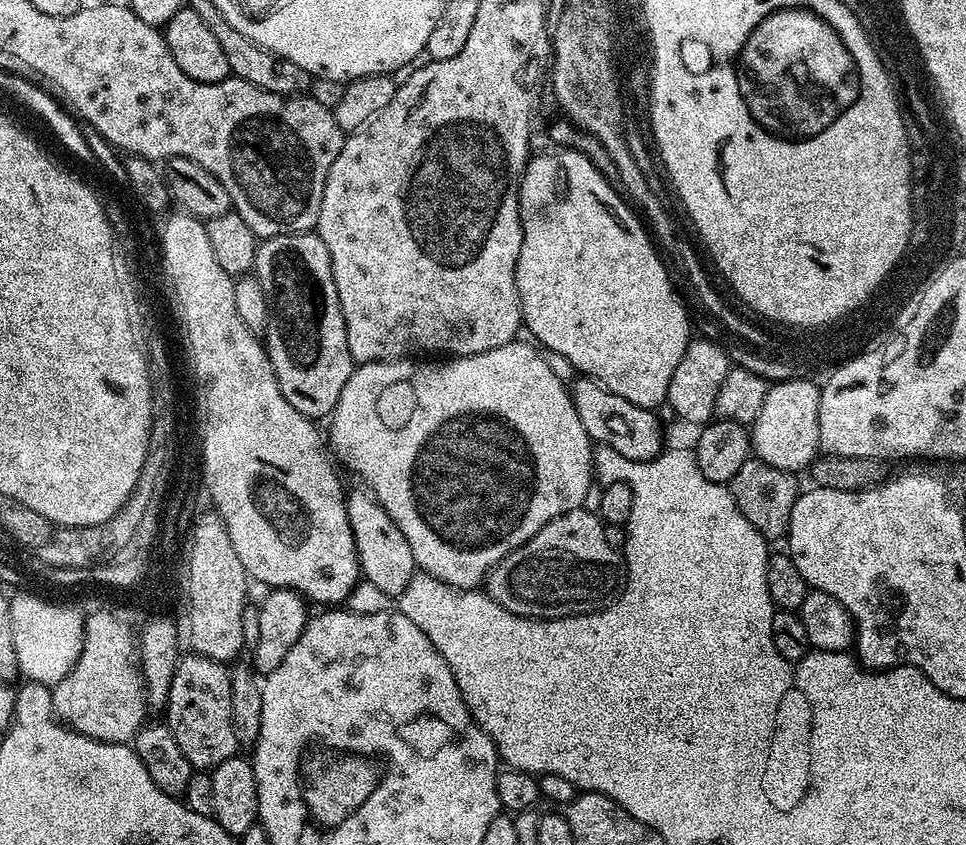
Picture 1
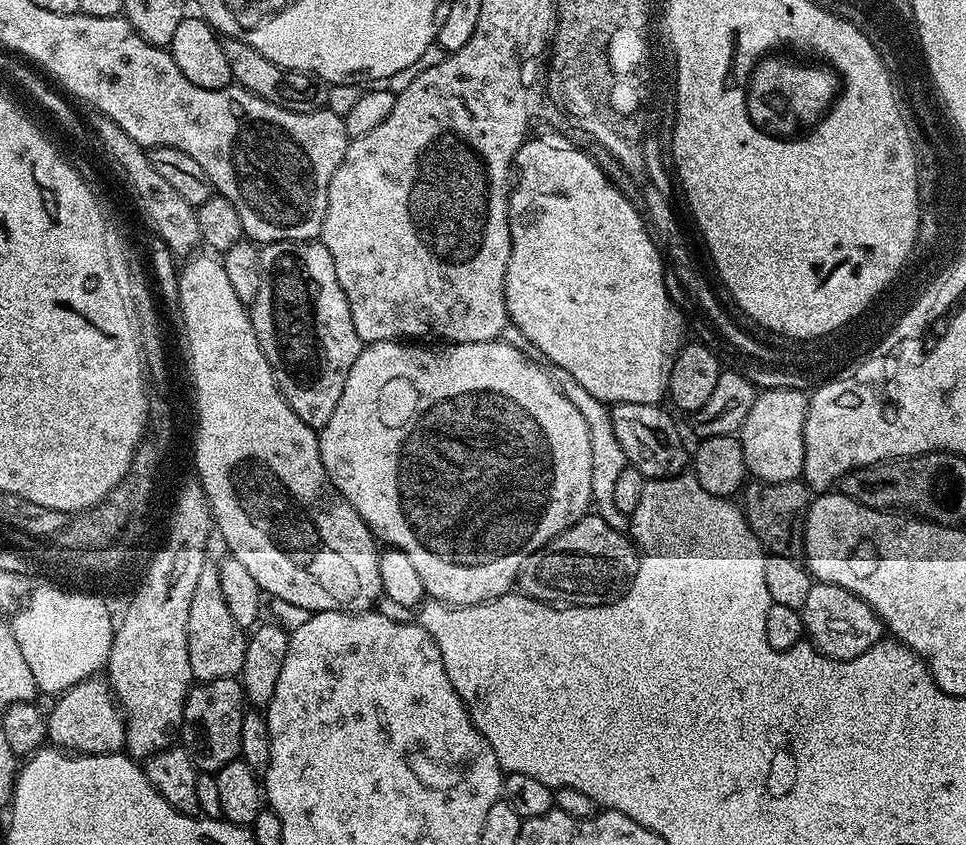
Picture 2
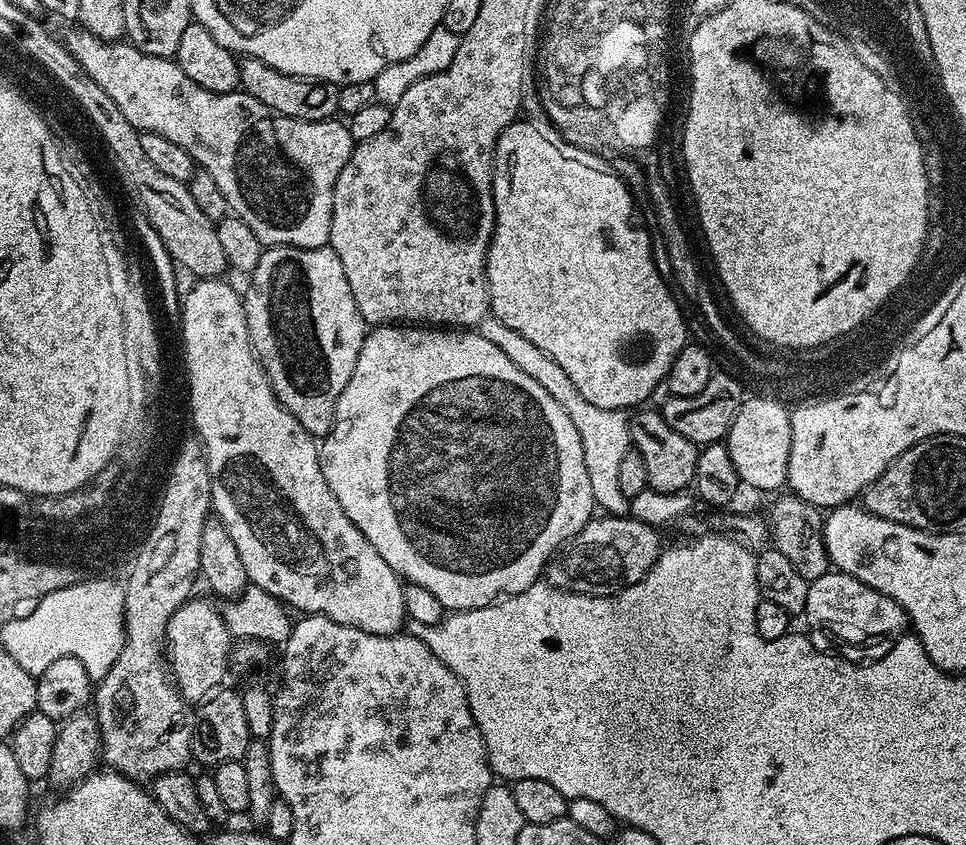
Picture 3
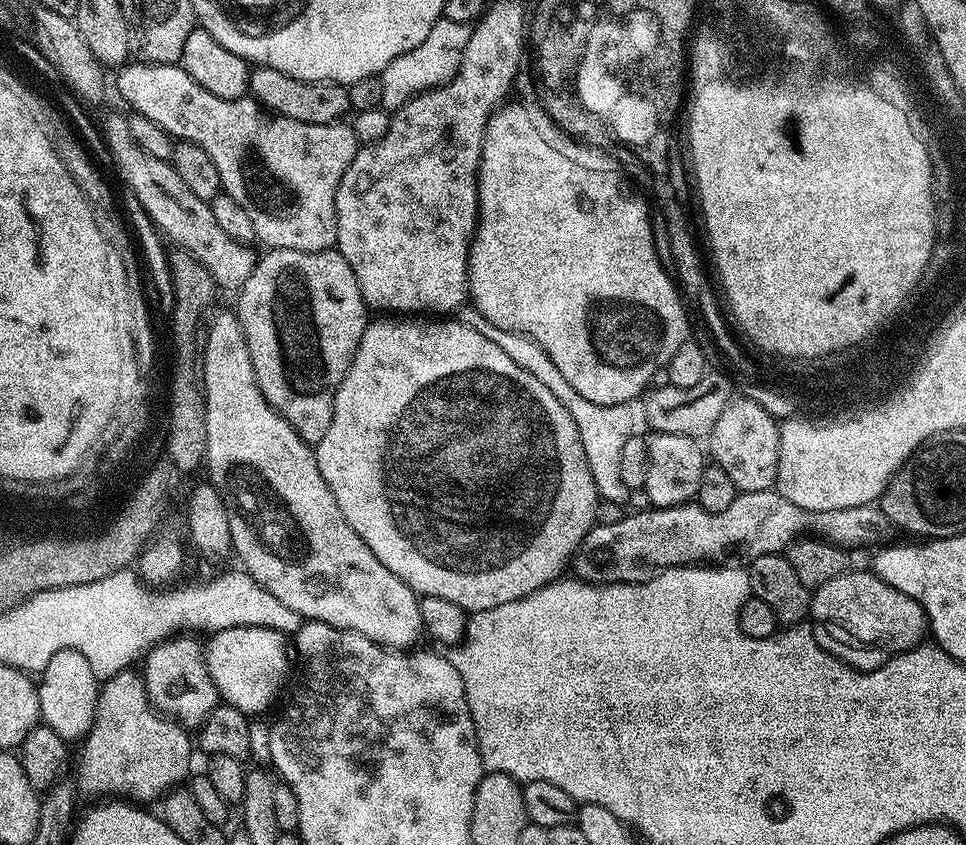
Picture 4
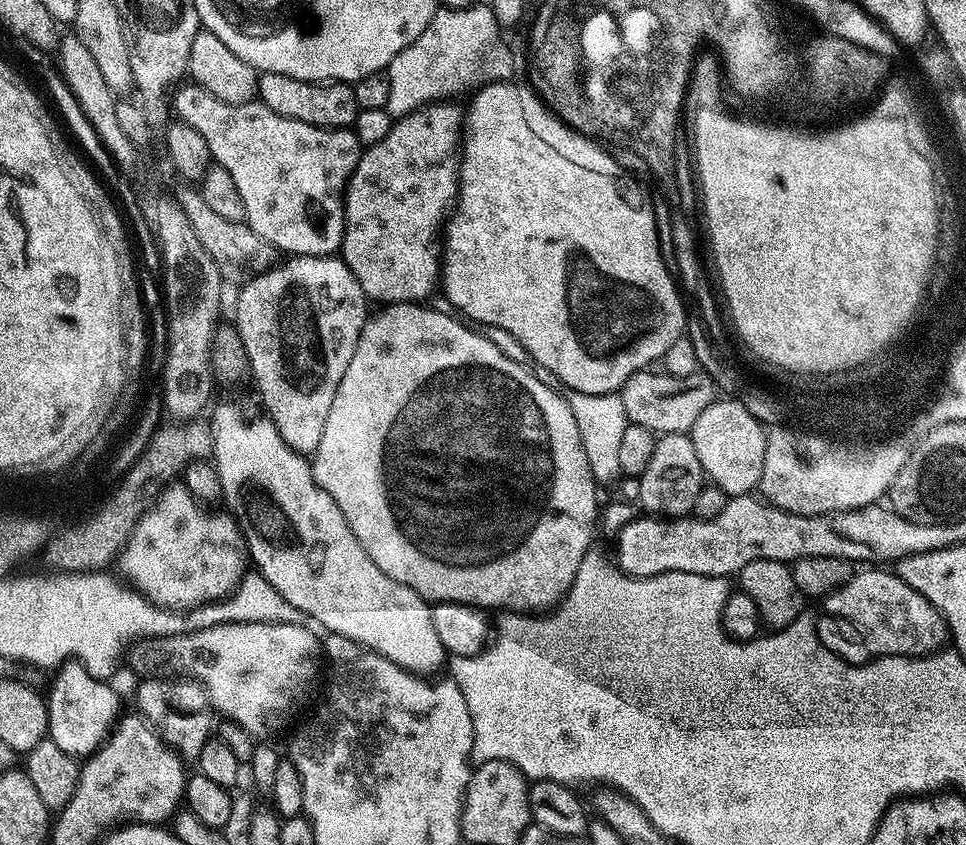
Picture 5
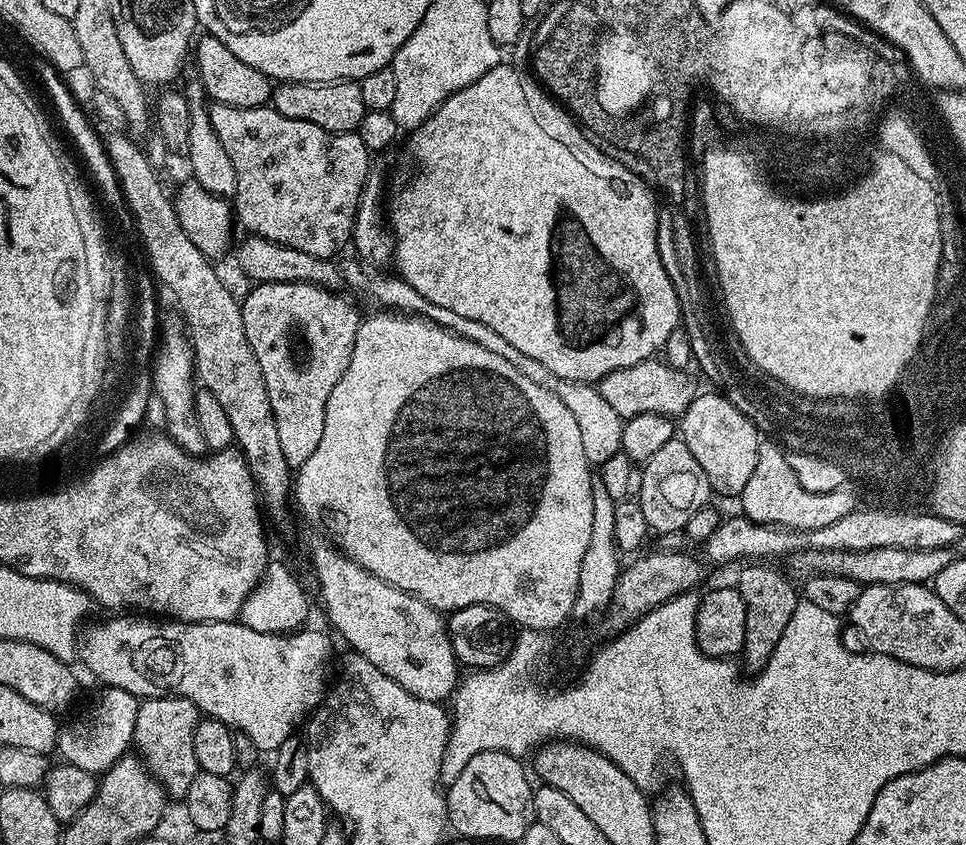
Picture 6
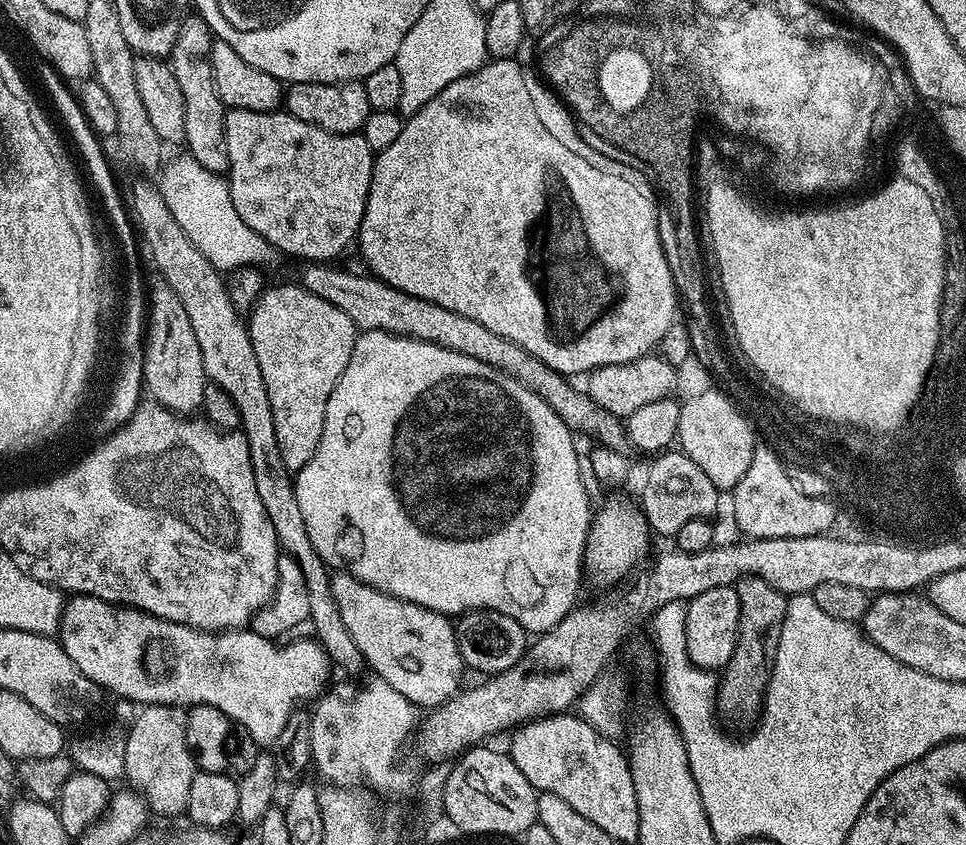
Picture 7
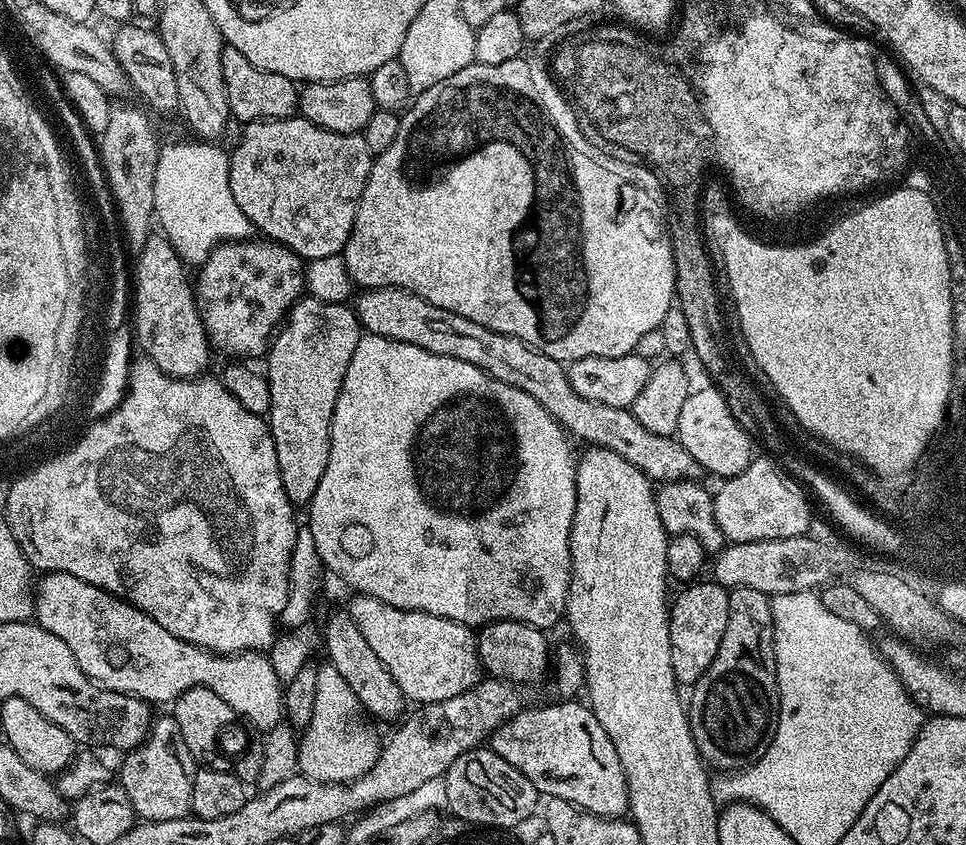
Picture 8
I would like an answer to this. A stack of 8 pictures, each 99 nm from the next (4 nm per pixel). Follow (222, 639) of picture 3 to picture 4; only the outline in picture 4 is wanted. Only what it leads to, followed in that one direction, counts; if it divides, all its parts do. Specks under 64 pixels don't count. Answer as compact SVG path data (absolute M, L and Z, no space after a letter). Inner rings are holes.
M169 638L157 644L146 654L148 665L142 671L148 701L157 713L176 721L185 730L199 729L218 703L214 682L204 665L204 648L196 638Z

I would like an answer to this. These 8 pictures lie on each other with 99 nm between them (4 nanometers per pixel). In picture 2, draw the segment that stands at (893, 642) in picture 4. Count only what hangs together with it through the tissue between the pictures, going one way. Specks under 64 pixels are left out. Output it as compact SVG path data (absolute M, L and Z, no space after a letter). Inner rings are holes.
M813 583L810 594L806 594L806 602L798 611L812 647L831 660L858 658L858 654L874 647L886 636L884 622L875 610L862 602L862 598L850 594L850 590L842 590L842 586L837 584Z

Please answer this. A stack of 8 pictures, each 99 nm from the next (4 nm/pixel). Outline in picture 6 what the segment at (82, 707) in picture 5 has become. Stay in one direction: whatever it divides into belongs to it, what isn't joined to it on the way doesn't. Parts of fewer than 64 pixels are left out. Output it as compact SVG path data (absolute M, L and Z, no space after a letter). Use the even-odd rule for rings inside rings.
M107 687L104 692L88 714L72 721L65 729L63 727L57 735L56 748L62 754L61 759L65 763L77 766L80 770L86 770L87 773L95 776L108 772L131 749L135 719L138 716L138 706L140 704L139 697L121 688Z

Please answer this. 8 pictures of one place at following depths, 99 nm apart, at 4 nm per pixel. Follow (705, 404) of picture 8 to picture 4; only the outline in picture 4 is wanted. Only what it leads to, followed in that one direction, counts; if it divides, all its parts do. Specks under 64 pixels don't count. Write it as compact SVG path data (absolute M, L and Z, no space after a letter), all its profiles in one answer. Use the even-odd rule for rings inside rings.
M745 398L729 399L706 437L706 448L710 453L711 463L717 464L726 472L730 482L734 482L737 493L767 492L775 485L780 424L768 408Z

